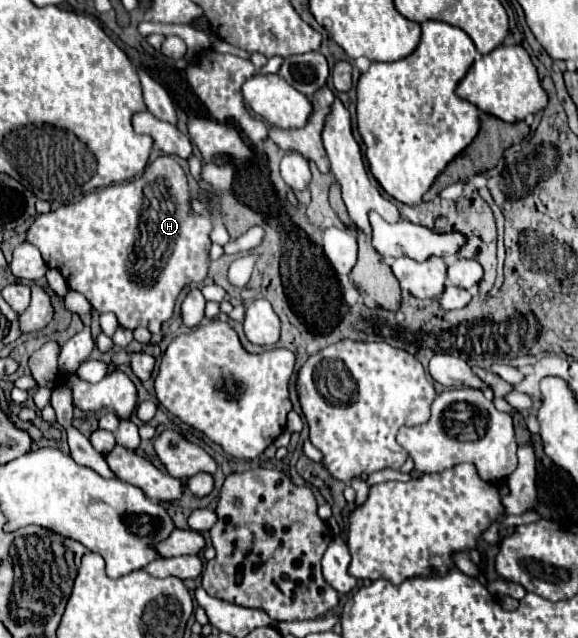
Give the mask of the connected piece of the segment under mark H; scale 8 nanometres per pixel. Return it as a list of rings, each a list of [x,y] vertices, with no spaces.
[[[161,155],[133,181],[93,191],[79,203],[63,205],[57,211],[39,215],[27,231],[27,241],[41,251],[43,261],[49,267],[61,271],[71,291],[77,291],[91,301],[95,311],[115,313],[119,325],[131,331],[137,327],[159,331],[159,325],[171,315],[155,313],[173,313],[175,301],[185,287],[185,275],[207,275],[213,215],[205,209],[207,205],[191,193],[187,175],[179,163],[169,155]]]

